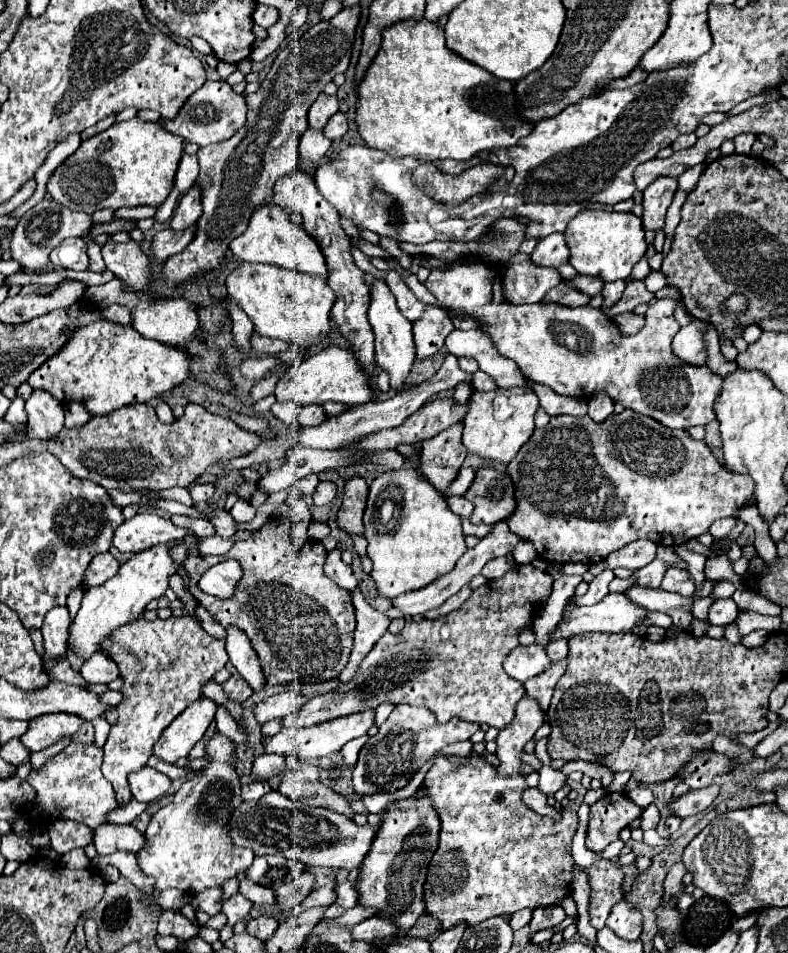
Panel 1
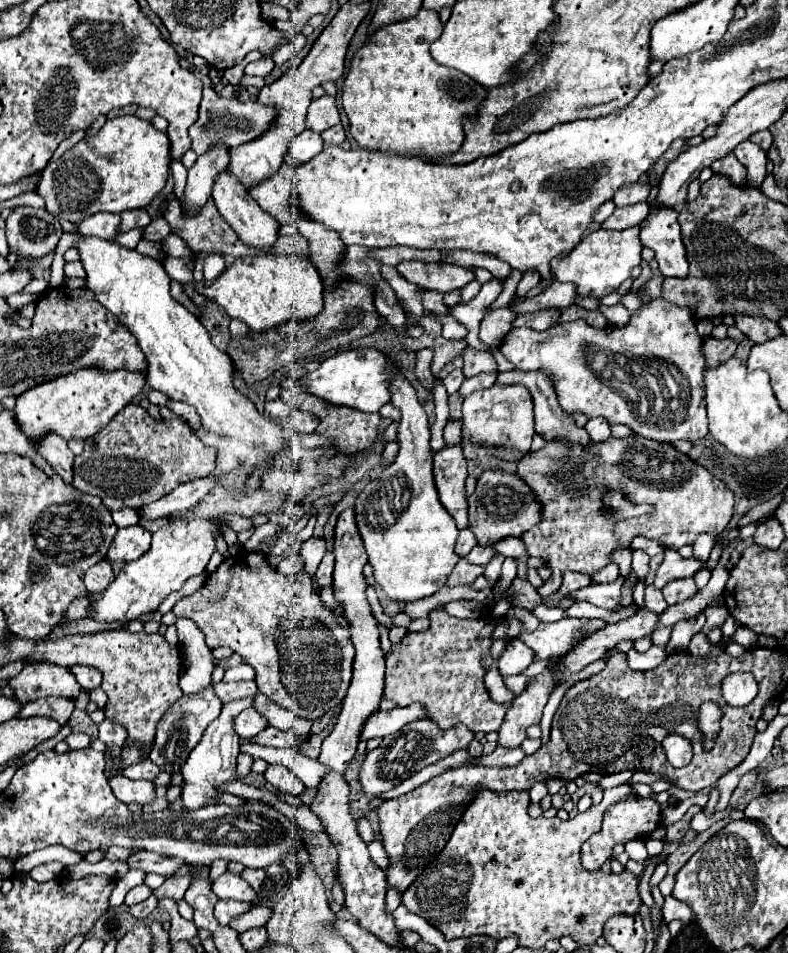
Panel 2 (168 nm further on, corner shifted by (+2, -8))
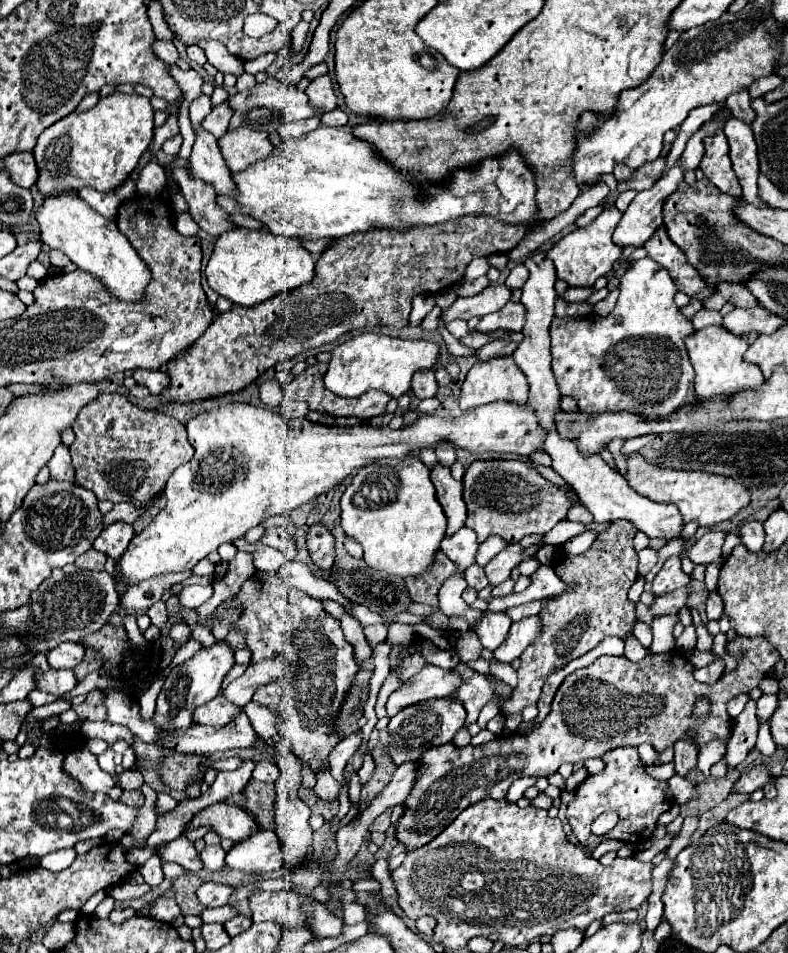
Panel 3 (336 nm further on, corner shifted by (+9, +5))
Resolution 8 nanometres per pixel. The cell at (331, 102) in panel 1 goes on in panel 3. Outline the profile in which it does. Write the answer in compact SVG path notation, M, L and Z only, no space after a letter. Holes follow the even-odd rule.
M330 76L314 78L314 80L308 84L306 94L308 94L312 106L316 106L316 108L322 110L322 112L336 108L336 94L334 94L334 88L332 88Z

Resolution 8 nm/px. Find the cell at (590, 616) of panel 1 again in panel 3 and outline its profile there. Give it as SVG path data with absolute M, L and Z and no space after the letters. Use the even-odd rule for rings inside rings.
M530 616L519 622L513 622L503 644L494 650L492 658L500 664L511 664L524 650L536 640L542 629L538 616Z

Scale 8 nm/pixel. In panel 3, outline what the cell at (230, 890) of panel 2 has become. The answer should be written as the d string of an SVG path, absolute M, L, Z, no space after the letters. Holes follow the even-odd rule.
M216 844L216 846L206 846L206 848L202 850L202 862L204 862L204 868L210 870L210 872L220 870L220 868L224 866L224 856L226 856L226 852L222 850L220 844Z

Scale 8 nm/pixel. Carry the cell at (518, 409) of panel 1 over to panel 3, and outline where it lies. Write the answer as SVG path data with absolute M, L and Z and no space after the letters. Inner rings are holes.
M512 356L476 362L462 384L462 410L494 400L510 400L520 404L528 400L528 382Z

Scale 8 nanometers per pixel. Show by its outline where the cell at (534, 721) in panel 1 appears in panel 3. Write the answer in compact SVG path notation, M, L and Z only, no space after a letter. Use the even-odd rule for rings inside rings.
M612 522L604 532L598 534L596 542L578 556L566 554L560 546L554 552L554 562L560 562L558 566L554 566L554 572L564 580L564 584L570 586L568 592L562 592L560 596L548 598L538 614L540 622L542 622L542 630L540 636L524 650L524 654L520 656L520 670L518 670L518 688L512 692L512 698L504 704L504 712L506 714L514 714L514 712L522 712L524 706L536 704L540 690L544 686L544 680L560 670L562 666L566 666L570 660L584 656L588 650L592 650L600 640L604 640L606 636L618 636L622 640L626 640L632 632L634 632L634 624L636 624L636 612L634 612L634 604L628 600L628 590L630 586L636 582L638 578L638 554L632 546L632 538L636 534L636 528L632 526L632 522Z

